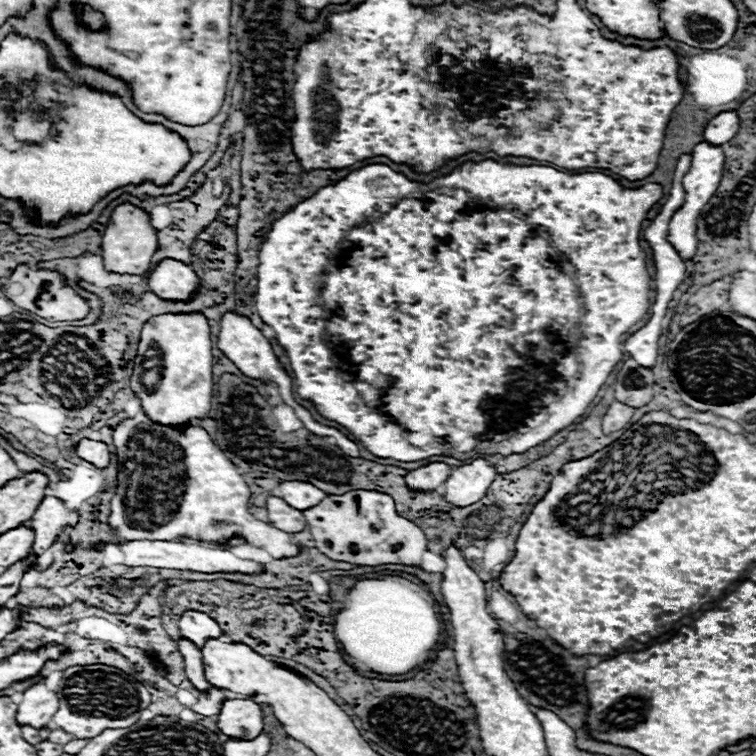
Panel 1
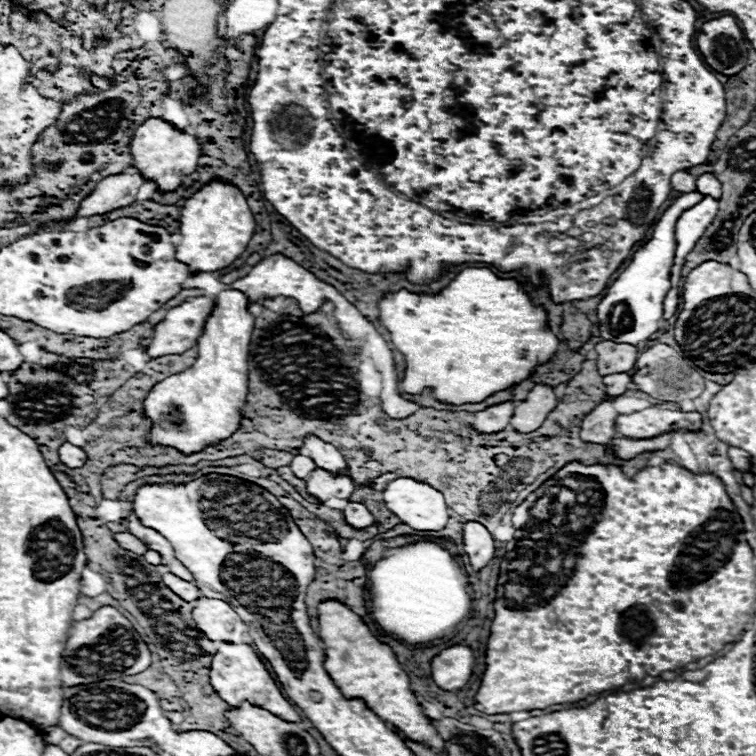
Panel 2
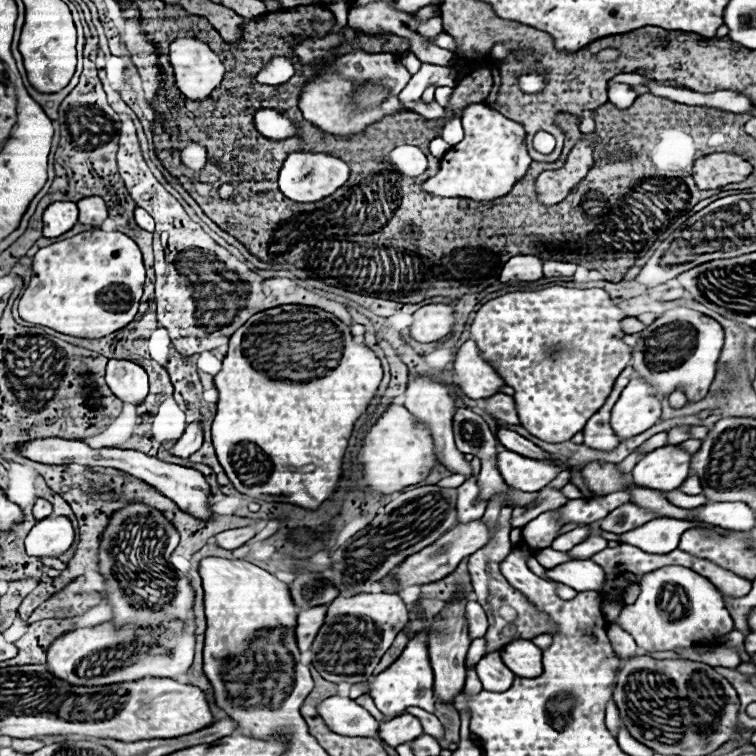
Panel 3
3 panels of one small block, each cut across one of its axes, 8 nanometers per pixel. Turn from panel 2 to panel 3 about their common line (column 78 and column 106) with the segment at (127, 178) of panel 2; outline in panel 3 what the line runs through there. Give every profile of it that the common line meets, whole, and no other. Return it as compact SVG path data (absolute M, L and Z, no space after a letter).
M88 196L78 200L78 222L80 224L90 224L90 226L100 226L108 218L108 208L106 202L100 196Z

